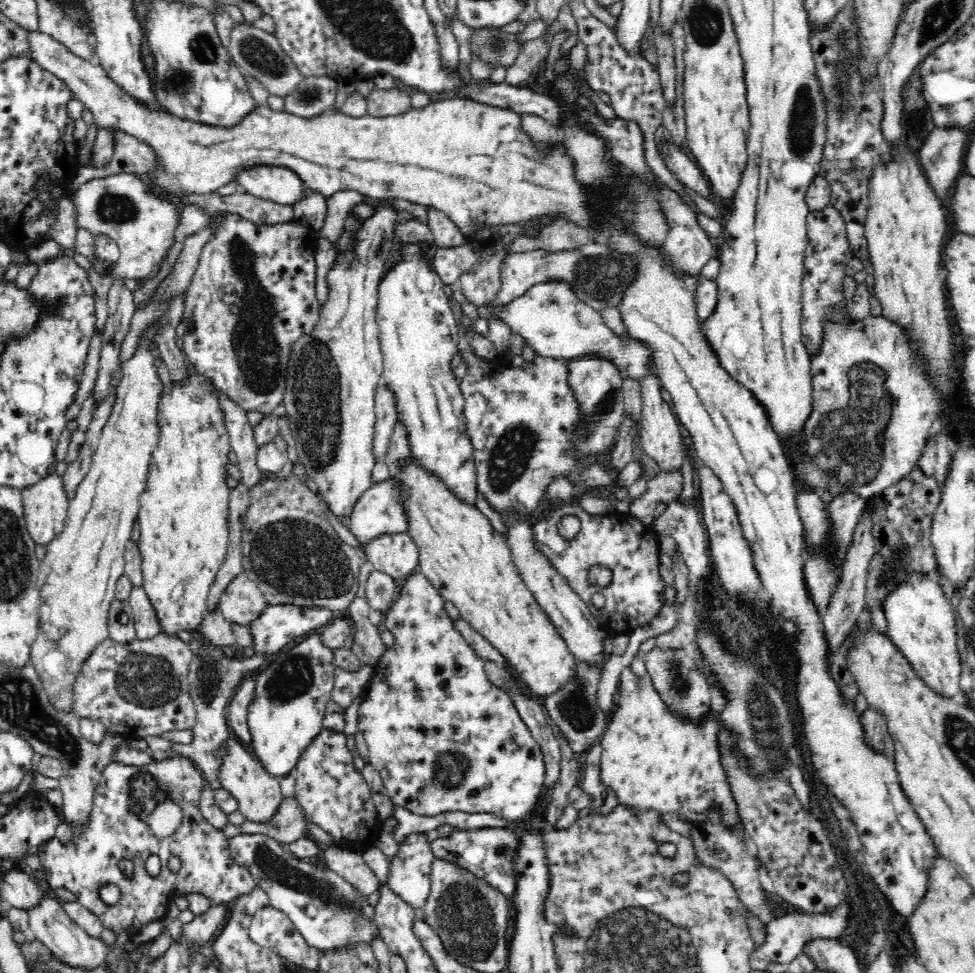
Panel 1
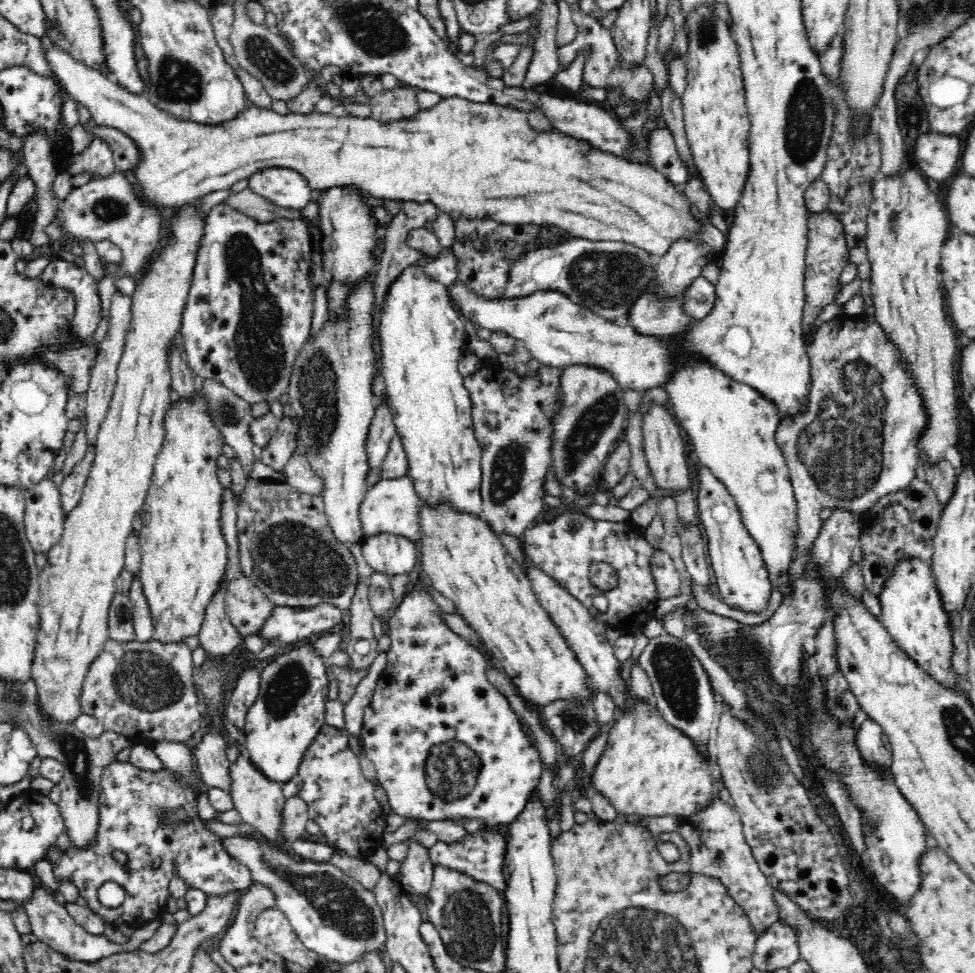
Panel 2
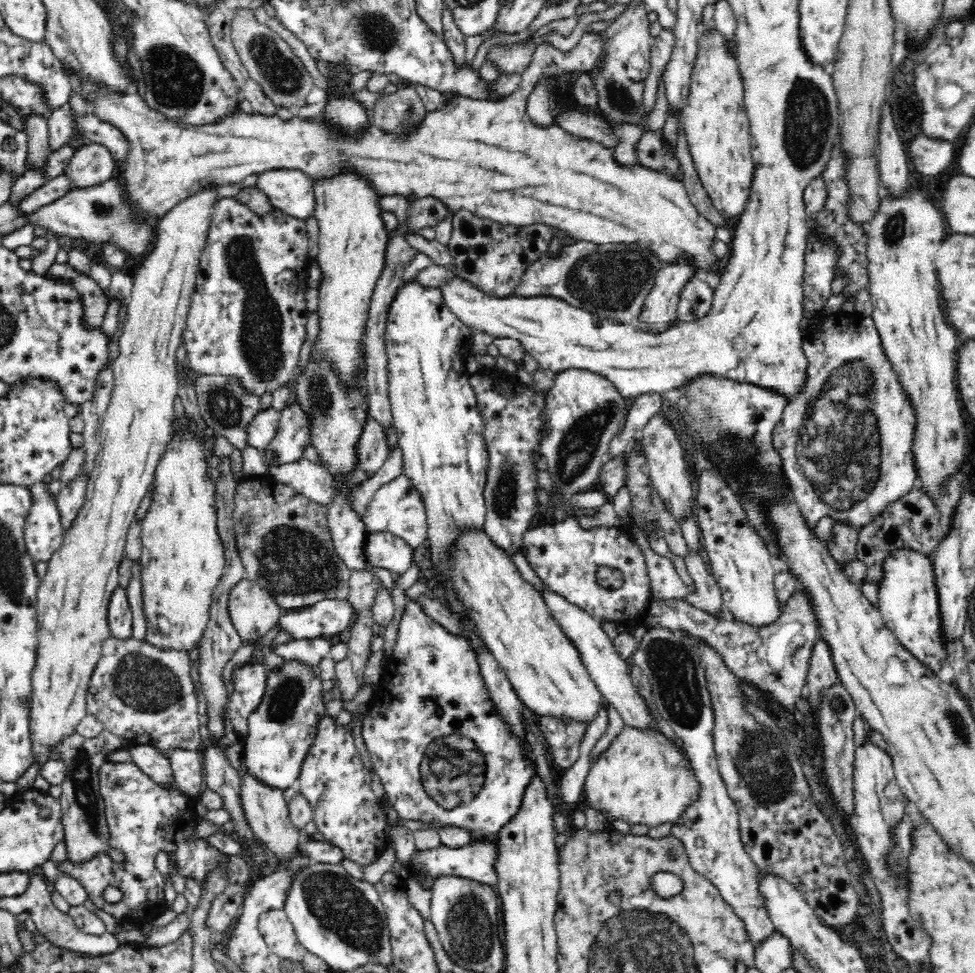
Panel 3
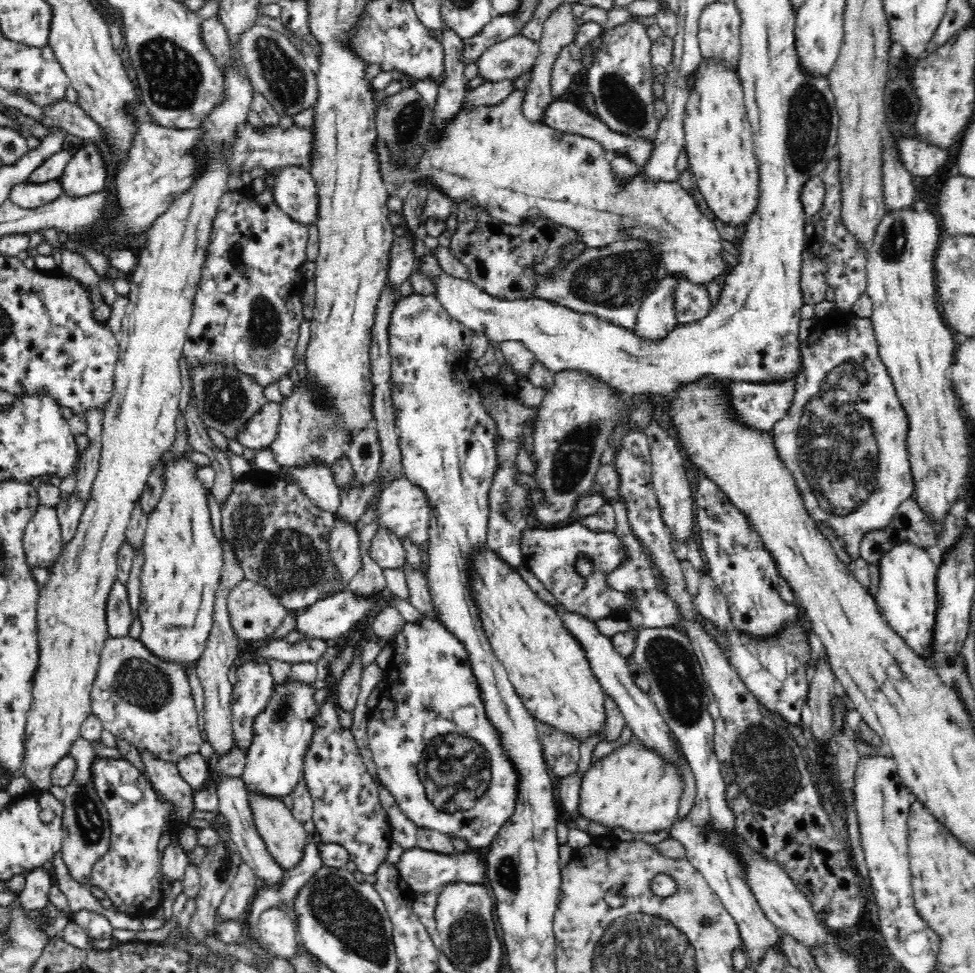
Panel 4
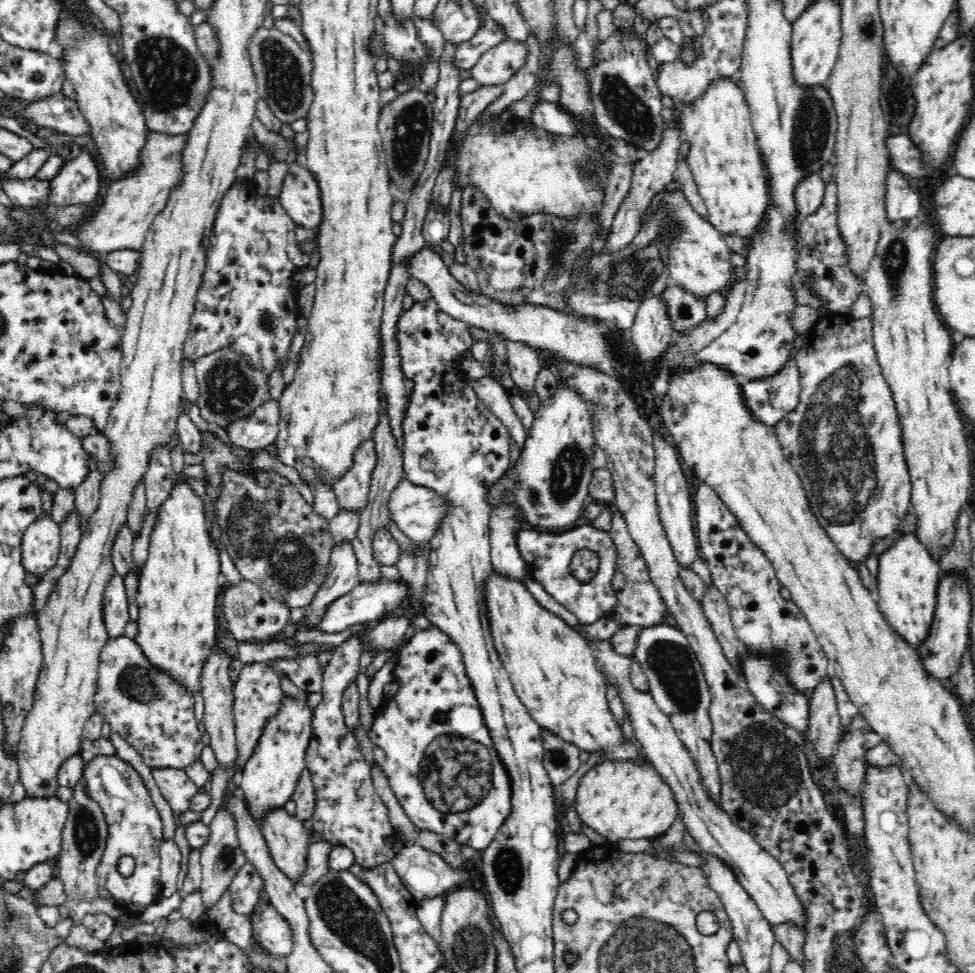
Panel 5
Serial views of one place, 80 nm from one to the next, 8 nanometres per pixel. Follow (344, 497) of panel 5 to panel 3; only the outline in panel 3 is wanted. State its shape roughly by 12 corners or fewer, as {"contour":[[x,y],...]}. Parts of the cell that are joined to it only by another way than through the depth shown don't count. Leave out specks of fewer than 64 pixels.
{"contour":[[370,418],[358,442],[368,478],[389,455],[388,427]]}

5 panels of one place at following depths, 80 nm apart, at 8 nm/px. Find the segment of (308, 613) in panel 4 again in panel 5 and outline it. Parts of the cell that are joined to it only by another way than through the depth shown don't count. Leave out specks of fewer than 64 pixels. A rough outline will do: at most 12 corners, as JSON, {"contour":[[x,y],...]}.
{"contour":[[402,579],[357,585],[306,631],[338,634],[410,598]]}

